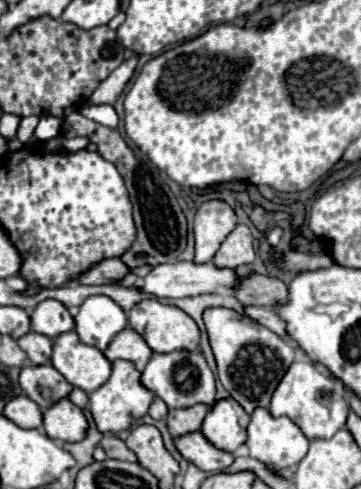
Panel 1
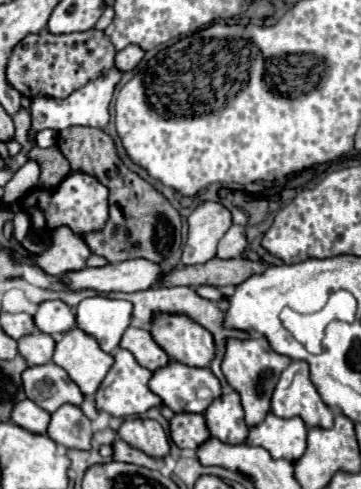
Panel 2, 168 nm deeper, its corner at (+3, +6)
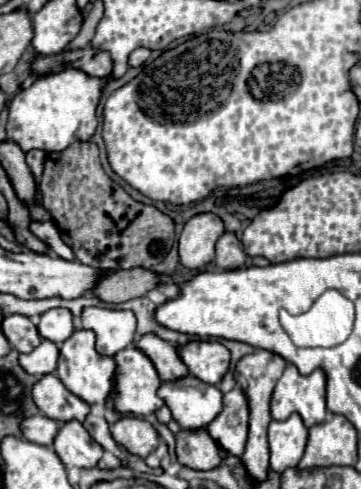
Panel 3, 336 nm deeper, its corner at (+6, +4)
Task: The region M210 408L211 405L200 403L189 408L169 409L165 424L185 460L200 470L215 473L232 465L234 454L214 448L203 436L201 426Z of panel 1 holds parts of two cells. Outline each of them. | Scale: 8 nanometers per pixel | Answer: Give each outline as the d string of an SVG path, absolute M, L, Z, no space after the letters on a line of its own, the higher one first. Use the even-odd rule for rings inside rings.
M195 404L189 408L169 409L165 418L172 439L189 432L201 431L204 417L210 410L209 404Z
M202 431L189 432L173 439L174 446L183 458L205 472L225 471L234 461L233 453L214 448L203 436Z

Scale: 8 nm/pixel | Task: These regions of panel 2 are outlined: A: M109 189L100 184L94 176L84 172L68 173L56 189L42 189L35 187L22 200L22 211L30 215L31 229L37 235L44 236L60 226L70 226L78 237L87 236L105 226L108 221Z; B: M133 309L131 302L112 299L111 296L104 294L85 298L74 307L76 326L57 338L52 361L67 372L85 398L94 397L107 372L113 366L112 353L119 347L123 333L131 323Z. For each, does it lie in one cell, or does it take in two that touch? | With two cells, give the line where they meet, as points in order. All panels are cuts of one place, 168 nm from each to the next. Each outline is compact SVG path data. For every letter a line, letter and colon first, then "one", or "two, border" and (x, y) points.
A: one
B: two, border (76, 326), (86, 333), (90, 333), (104, 351), (111, 353)

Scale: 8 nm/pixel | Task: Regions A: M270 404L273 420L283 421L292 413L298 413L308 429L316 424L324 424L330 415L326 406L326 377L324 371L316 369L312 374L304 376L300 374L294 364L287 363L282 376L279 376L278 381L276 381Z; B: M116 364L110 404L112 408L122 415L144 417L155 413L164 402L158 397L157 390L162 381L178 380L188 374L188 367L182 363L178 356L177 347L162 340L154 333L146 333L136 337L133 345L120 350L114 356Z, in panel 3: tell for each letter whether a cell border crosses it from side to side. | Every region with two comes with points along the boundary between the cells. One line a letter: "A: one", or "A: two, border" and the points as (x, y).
A: one
B: two, border (133, 345), (149, 359), (157, 375), (162, 380)

